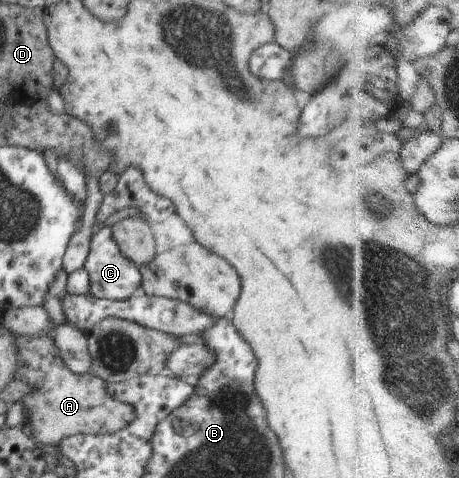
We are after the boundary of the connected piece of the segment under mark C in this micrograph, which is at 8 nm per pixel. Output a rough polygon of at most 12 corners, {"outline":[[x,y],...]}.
{"outline":[[101,226],[84,269],[90,294],[114,301],[140,292],[142,274]]}

